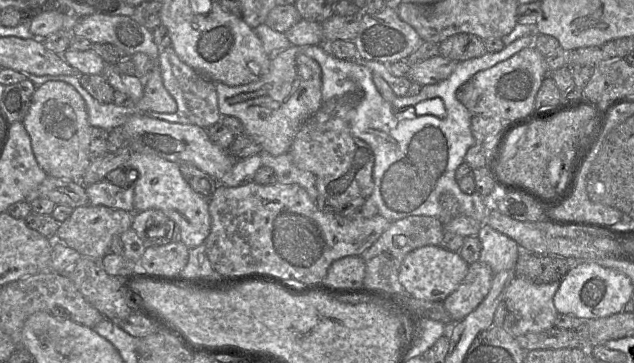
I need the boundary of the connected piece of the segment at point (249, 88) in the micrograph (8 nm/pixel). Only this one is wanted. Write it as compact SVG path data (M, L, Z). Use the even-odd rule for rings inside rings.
M292 45L271 56L269 71L260 80L233 87L220 82L215 85L220 114L238 118L244 133L273 156L289 151L301 127L323 103L319 64Z

